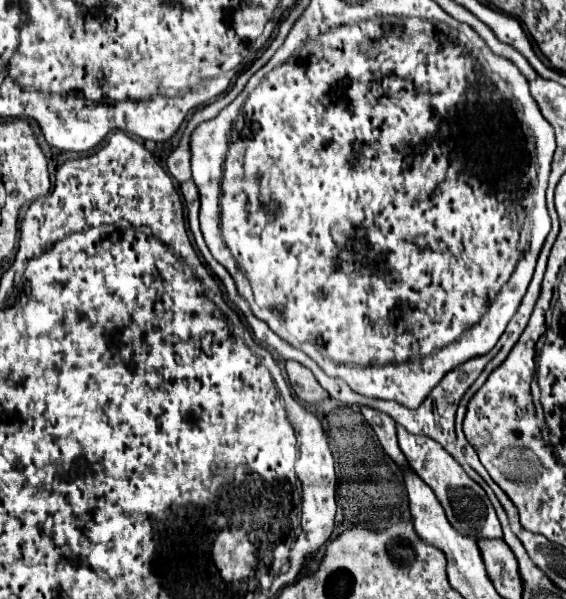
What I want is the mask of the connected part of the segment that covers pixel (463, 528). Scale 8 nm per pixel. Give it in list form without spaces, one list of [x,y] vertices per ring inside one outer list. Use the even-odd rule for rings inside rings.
[[[398,426],[398,442],[400,442],[400,448],[402,448],[408,464],[434,490],[452,528],[458,528],[460,534],[468,536],[474,542],[502,538],[502,526],[498,522],[498,516],[496,516],[494,506],[488,500],[486,492],[472,478],[466,476],[466,472],[460,468],[460,464],[438,442],[434,442],[428,436],[408,434],[402,426]]]

